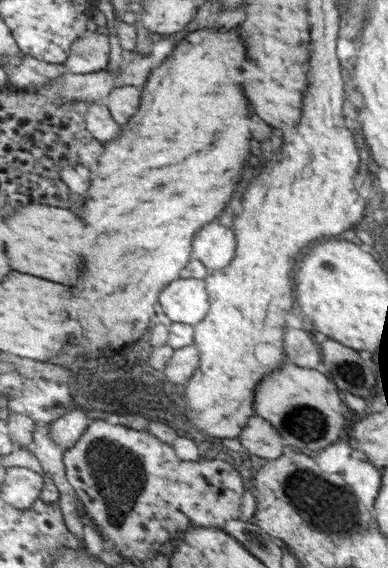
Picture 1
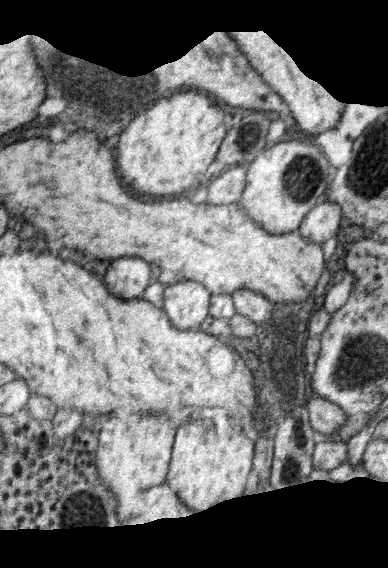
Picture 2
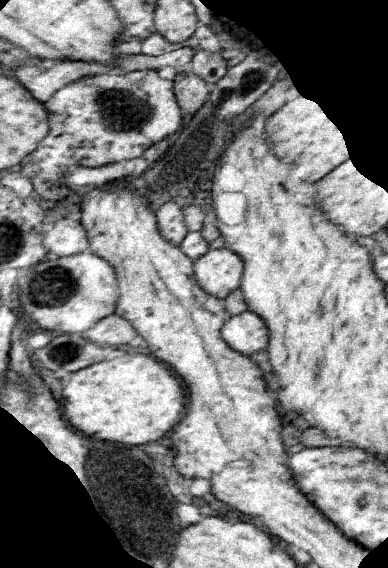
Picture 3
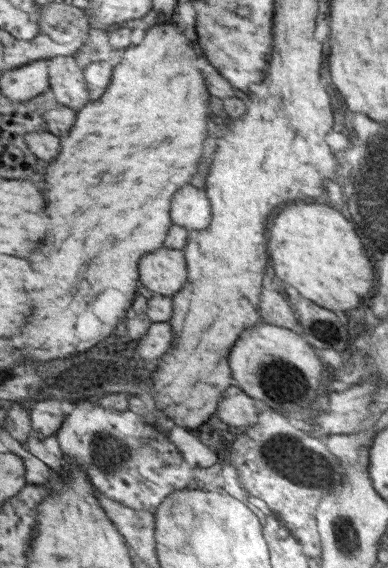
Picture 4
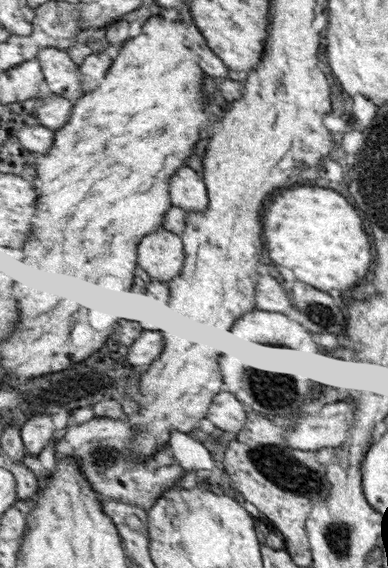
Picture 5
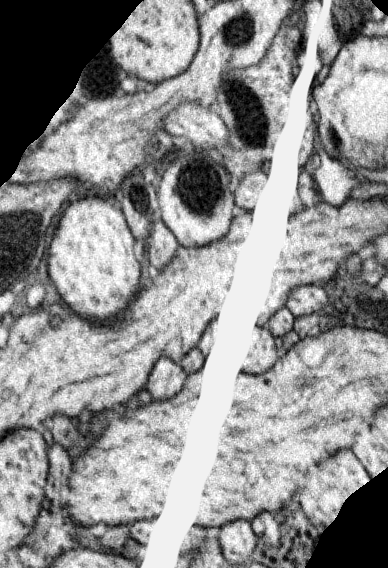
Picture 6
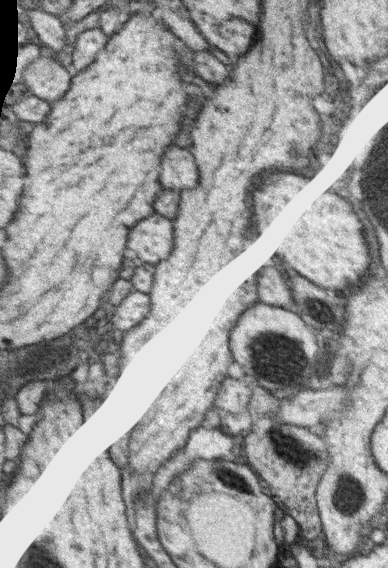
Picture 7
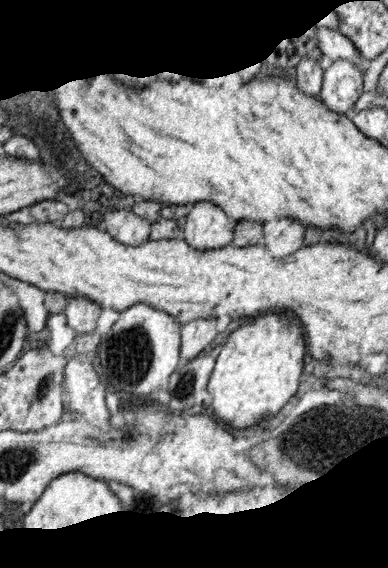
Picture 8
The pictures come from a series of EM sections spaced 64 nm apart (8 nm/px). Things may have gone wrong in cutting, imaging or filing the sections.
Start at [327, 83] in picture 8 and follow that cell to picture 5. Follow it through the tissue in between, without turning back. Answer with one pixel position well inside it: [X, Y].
[55, 111]

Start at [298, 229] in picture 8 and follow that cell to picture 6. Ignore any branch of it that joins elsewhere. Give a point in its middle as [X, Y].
[165, 376]

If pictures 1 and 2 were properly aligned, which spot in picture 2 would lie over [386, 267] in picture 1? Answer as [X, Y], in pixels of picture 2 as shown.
[145, 99]

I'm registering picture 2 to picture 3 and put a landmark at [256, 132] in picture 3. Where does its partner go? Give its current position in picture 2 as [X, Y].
[251, 437]

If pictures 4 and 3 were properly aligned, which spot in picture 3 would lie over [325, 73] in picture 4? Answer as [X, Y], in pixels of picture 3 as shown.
[264, 522]

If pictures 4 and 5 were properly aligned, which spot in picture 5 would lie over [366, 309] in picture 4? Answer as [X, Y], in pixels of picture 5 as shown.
[370, 293]

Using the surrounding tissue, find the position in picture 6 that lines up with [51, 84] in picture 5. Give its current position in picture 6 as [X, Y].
[220, 554]

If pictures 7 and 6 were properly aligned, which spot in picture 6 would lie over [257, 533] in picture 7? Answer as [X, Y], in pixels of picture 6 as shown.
[347, 85]

